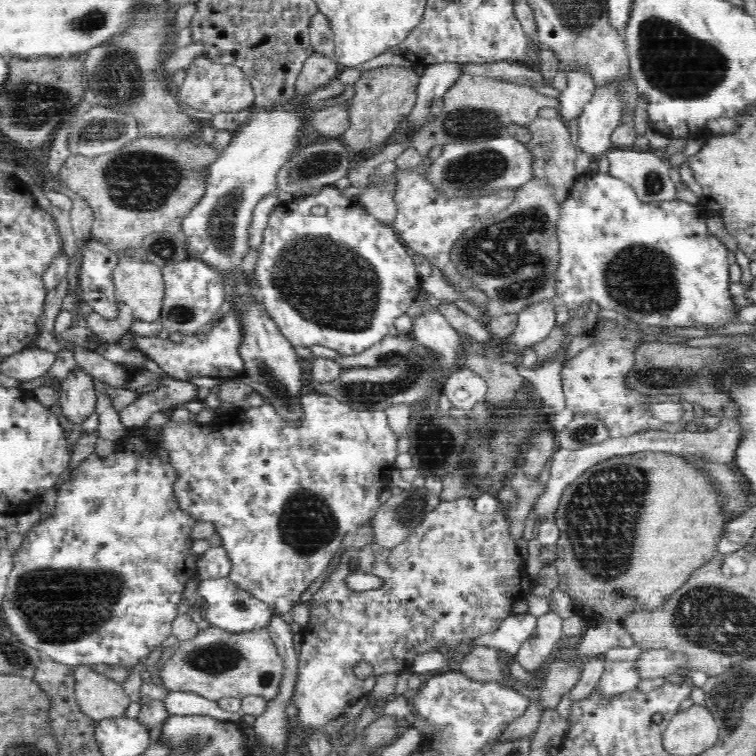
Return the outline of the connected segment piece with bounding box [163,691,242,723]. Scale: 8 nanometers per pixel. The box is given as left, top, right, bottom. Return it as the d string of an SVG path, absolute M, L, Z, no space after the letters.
M170 692L163 700L170 715L190 716L206 715L220 721L238 723L241 721L241 712L225 712L218 706L218 702L208 700L200 694L192 692Z

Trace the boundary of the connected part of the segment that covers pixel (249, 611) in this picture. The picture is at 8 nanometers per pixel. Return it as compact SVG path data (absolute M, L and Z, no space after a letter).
M227 576L202 579L198 585L197 592L203 599L203 606L200 610L203 621L208 622L210 625L218 626L222 630L232 632L268 627L273 615L269 606L256 598L250 591L244 590L243 587L232 582Z

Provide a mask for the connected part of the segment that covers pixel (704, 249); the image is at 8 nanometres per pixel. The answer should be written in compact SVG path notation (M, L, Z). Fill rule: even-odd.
M594 170L587 172L578 178L574 187L569 193L568 199L560 205L559 224L556 226L556 235L559 238L560 264L558 273L555 274L556 296L558 300L569 308L575 310L582 304L595 305L597 308L614 310L625 320L632 321L634 324L644 324L648 326L664 327L683 327L696 329L718 330L725 324L735 324L735 316L739 311L734 307L734 298L730 293L730 273L728 262L728 249L722 244L718 237L708 231L706 218L700 216L697 206L691 206L682 200L656 201L645 203L640 201L635 191L628 183L612 177L608 173L599 173Z

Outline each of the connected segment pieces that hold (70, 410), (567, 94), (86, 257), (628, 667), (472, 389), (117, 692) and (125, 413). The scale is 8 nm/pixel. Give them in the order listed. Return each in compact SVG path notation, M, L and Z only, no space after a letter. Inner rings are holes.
M82 370L72 372L61 381L59 404L64 418L72 424L82 424L92 412L98 398L94 390L94 378L86 376Z
M583 70L568 72L567 87L559 95L559 115L566 123L576 120L586 103L592 98L593 91L598 87L593 78Z
M94 239L88 241L82 248L82 266L79 270L80 292L84 303L88 303L93 312L102 315L106 320L114 320L119 316L118 303L115 297L115 286L113 283L113 270L118 264L118 254L113 253L107 246L102 245Z
M607 660L602 679L598 682L596 690L603 690L611 698L624 691L634 690L641 682L636 666L638 666L638 660L633 662Z
M464 366L453 369L441 386L451 406L458 410L472 410L480 398L487 393L487 382L479 374Z
M79 665L73 668L75 679L75 696L78 709L85 717L94 722L100 722L107 718L125 715L126 709L131 703L130 698L124 692L124 688L112 678L95 672L90 665Z
M163 376L156 390L148 391L119 412L120 420L125 427L145 426L148 418L156 412L164 412L168 408L182 407L190 400L196 400L197 386L189 381L172 379Z

